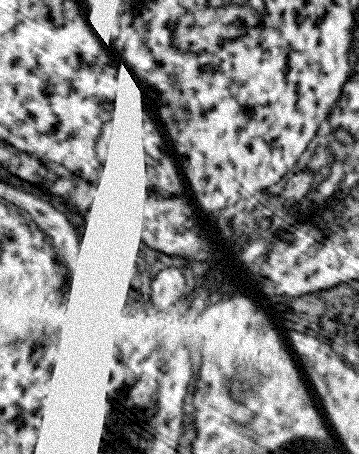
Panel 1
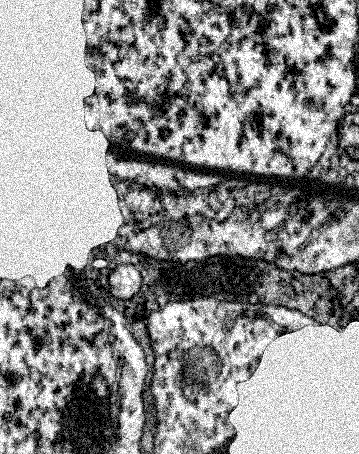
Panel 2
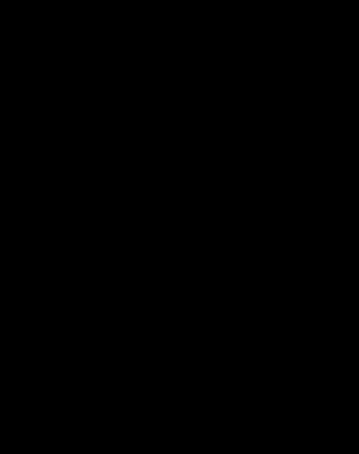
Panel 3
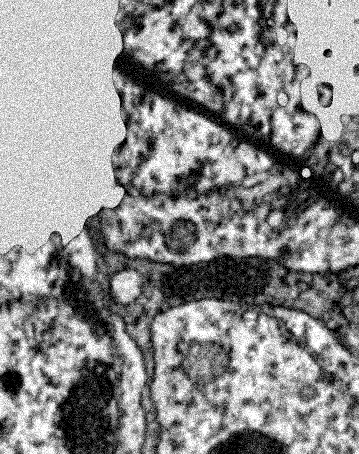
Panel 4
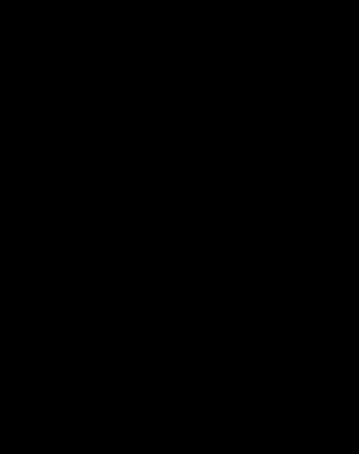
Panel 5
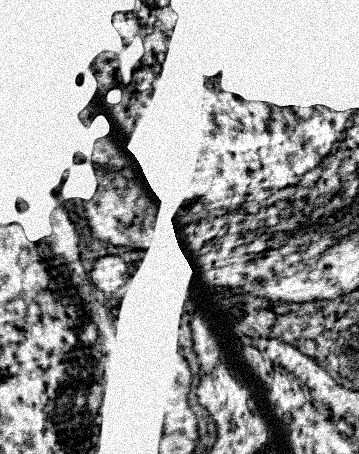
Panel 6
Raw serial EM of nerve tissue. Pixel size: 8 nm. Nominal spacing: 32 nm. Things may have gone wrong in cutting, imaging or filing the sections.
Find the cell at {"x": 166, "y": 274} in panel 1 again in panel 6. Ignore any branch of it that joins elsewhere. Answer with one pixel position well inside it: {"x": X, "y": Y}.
{"x": 109, "y": 274}

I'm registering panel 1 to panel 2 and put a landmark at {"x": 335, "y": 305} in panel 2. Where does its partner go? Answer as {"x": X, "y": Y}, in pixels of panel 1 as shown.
{"x": 337, "y": 323}

